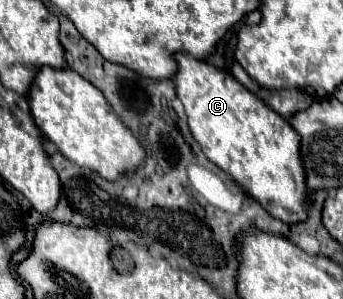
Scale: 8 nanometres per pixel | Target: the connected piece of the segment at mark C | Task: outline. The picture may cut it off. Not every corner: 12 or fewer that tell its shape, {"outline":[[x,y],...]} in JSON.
{"outline":[[175,54],[205,156],[281,222],[307,218],[299,136],[227,70]]}

